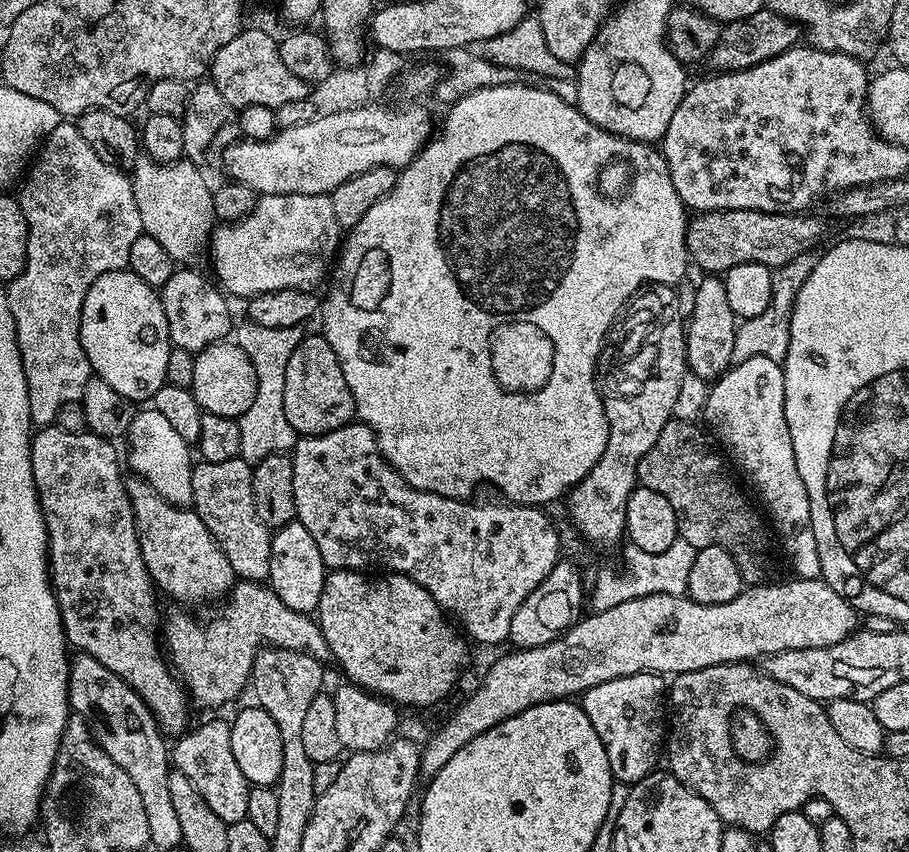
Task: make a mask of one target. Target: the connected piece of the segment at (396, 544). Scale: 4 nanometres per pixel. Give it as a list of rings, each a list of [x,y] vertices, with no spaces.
[[[353,422],[342,426],[338,430],[330,430],[321,436],[302,436],[296,441],[296,447],[291,453],[292,465],[294,466],[294,506],[296,507],[296,519],[314,537],[314,543],[318,546],[318,554],[322,554],[322,562],[325,569],[335,570],[338,568],[359,569],[360,552],[364,556],[372,555],[380,564],[385,564],[387,571],[392,574],[409,576],[418,586],[422,586],[440,603],[440,607],[445,613],[457,616],[459,627],[463,629],[469,637],[473,636],[480,644],[500,644],[508,640],[510,634],[510,621],[514,618],[514,610],[526,602],[526,598],[534,589],[544,581],[555,569],[560,556],[560,536],[556,533],[556,528],[552,525],[552,520],[547,516],[547,511],[536,506],[527,504],[510,504],[499,502],[500,504],[472,504],[471,499],[455,500],[446,498],[442,494],[434,494],[426,490],[418,490],[410,486],[389,466],[387,460],[380,455],[380,447],[376,441],[376,436],[365,424]]]

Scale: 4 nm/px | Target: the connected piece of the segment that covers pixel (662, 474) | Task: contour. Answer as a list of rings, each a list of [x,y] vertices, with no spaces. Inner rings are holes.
[[[673,418],[668,421],[662,434],[658,434],[658,442],[654,442],[642,462],[638,462],[636,478],[639,487],[658,490],[658,494],[662,494],[666,502],[674,506],[679,539],[690,542],[690,546],[697,550],[715,544],[722,546],[731,554],[734,562],[738,562],[741,572],[751,579],[753,576],[756,579],[753,581],[763,581],[764,568],[759,558],[752,556],[752,552],[760,552],[764,548],[760,516],[752,512],[752,504],[744,497],[743,490],[728,477],[724,469],[725,457],[715,447],[712,449],[708,445],[709,437],[705,429],[696,427],[700,426],[691,420]]]

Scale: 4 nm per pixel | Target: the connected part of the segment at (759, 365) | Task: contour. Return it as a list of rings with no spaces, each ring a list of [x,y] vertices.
[[[765,356],[736,360],[709,387],[702,416],[705,421],[708,419],[710,432],[712,427],[711,435],[720,439],[719,447],[726,453],[727,459],[731,463],[733,460],[752,479],[784,543],[784,552],[796,571],[793,573],[801,580],[817,579],[820,576],[820,559],[810,522],[810,498],[806,494],[806,482],[802,482],[798,474],[794,442],[790,442],[790,426],[786,426],[783,367]]]

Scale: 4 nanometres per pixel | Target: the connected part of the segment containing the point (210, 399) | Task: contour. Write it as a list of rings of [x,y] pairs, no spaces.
[[[223,340],[203,348],[195,355],[192,393],[201,411],[217,414],[218,417],[239,419],[253,409],[257,393],[257,375],[249,355],[230,340]]]

